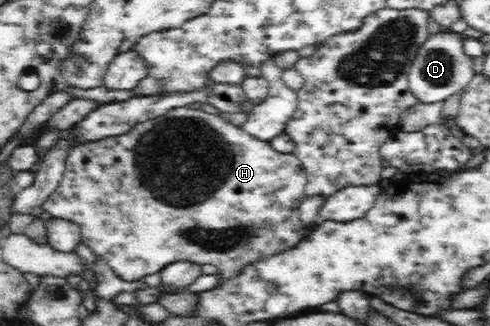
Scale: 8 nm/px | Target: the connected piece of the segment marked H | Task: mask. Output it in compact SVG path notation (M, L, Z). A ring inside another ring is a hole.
M179 107L165 112L163 115L138 123L126 134L106 137L99 141L87 142L68 151L65 159L65 171L59 185L42 205L53 218L78 223L82 233L82 243L90 247L95 253L105 259L106 268L117 274L117 278L132 282L143 279L146 275L161 271L168 263L175 261L194 261L195 263L210 263L217 267L216 286L222 286L228 279L241 273L241 270L264 257L277 255L291 249L302 239L303 231L308 226L301 221L299 213L300 199L304 195L308 177L301 167L300 161L293 153L279 153L270 142L261 141L249 135L240 126L231 124L225 114L211 114L199 109Z

